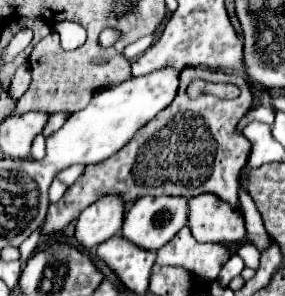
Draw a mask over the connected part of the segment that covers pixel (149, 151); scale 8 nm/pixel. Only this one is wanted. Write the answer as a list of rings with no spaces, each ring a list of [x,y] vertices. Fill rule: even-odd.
[[[184,68],[174,102],[164,108],[156,120],[150,120],[144,128],[140,128],[140,132],[136,132],[136,136],[120,152],[116,152],[116,156],[86,166],[82,176],[66,190],[66,194],[56,204],[50,204],[42,234],[60,232],[72,220],[76,220],[86,206],[104,194],[120,194],[124,202],[134,202],[142,196],[172,194],[192,198],[202,192],[212,192],[240,212],[238,174],[248,160],[250,144],[236,132],[236,124],[252,106],[252,100],[252,88],[242,74]],[[196,78],[210,82],[234,82],[240,88],[240,96],[234,100],[220,100],[206,94],[192,100],[188,98],[186,88]]]

